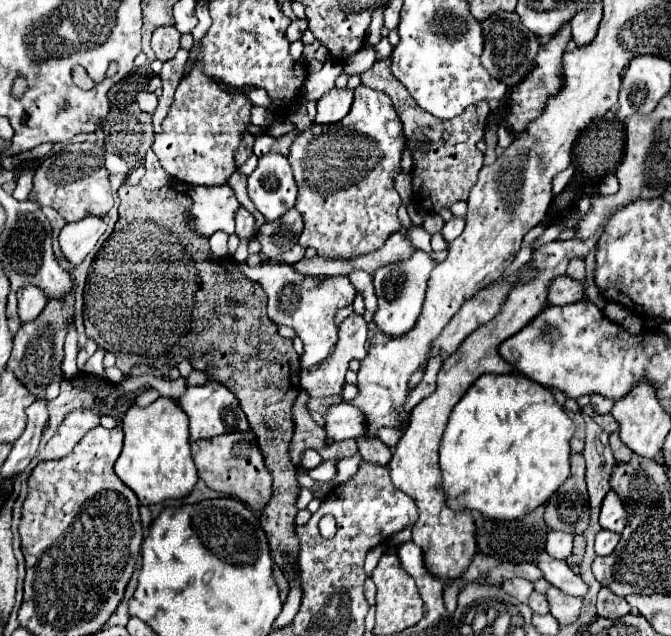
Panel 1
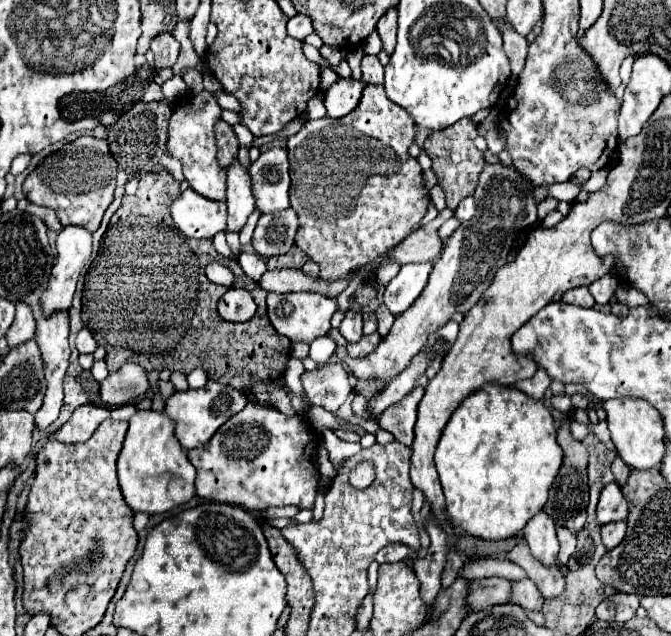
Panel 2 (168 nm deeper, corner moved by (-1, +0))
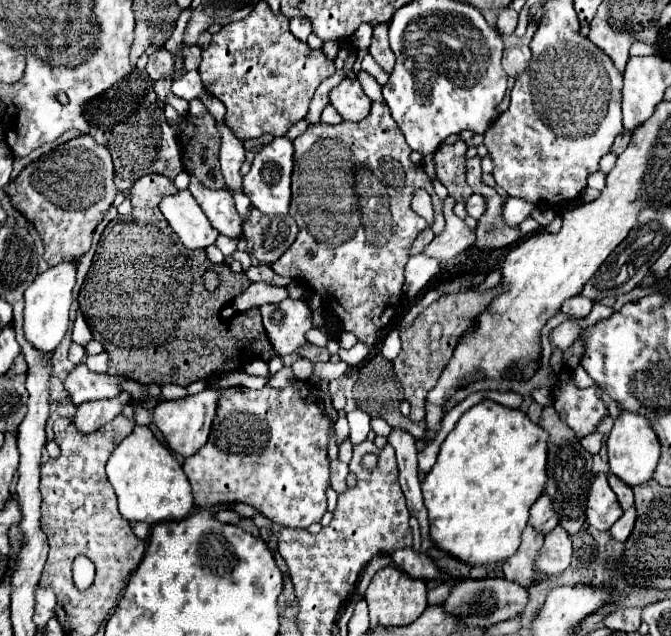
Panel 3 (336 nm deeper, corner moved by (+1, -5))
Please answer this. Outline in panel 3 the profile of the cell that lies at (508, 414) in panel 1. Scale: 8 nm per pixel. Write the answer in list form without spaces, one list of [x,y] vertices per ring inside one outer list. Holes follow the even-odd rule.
[[[482,400],[460,416],[440,446],[438,460],[422,480],[424,502],[430,514],[430,538],[444,552],[470,566],[508,560],[520,546],[520,534],[530,518],[530,506],[546,486],[546,432],[524,412]]]

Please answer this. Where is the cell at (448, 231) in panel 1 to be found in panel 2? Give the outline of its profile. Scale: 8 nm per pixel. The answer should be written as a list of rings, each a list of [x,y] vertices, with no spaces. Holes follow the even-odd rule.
[[[466,197],[466,199],[462,199],[460,205],[456,207],[456,211],[454,211],[454,219],[458,219],[460,223],[464,223],[464,221],[468,221],[468,219],[474,215],[474,211],[476,211],[474,199],[472,199],[472,197]]]

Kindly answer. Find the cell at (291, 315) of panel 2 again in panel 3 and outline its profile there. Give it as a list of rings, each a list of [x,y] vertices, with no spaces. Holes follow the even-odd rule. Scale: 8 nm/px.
[[[286,298],[278,304],[266,304],[260,314],[266,338],[280,356],[306,344],[304,334],[312,328],[312,314],[304,300]]]

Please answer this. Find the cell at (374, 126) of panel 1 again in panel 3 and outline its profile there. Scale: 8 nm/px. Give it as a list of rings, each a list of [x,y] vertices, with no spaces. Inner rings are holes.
[[[374,102],[370,114],[360,122],[342,122],[336,126],[324,122],[314,124],[306,134],[294,140],[294,146],[290,216],[296,220],[300,232],[280,260],[272,264],[272,270],[280,272],[280,276],[300,280],[316,294],[328,298],[330,302],[322,304],[338,316],[342,330],[356,334],[358,342],[372,348],[378,342],[378,332],[390,324],[402,302],[402,284],[398,282],[402,280],[404,266],[410,258],[412,242],[426,228],[440,234],[446,224],[442,214],[444,202],[436,196],[424,168],[410,160],[412,150],[384,102]],[[418,188],[424,188],[432,196],[436,214],[432,226],[410,208],[410,198]]]

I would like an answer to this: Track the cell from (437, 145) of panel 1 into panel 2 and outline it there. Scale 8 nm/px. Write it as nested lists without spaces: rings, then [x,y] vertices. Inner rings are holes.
[[[460,119],[460,123],[454,123],[452,127],[446,127],[444,131],[434,131],[428,137],[428,143],[424,143],[424,151],[428,151],[432,163],[432,171],[438,177],[438,185],[442,187],[446,195],[448,209],[456,209],[458,203],[464,197],[474,195],[480,171],[484,169],[484,155],[474,147],[474,137],[476,137],[476,125],[472,119]]]

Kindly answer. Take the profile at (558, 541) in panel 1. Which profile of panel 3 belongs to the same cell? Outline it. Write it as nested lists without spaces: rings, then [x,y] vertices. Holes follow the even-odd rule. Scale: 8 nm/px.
[[[556,526],[546,534],[542,552],[538,552],[538,576],[558,576],[562,574],[572,558],[572,544],[570,536],[562,530],[562,526]]]

